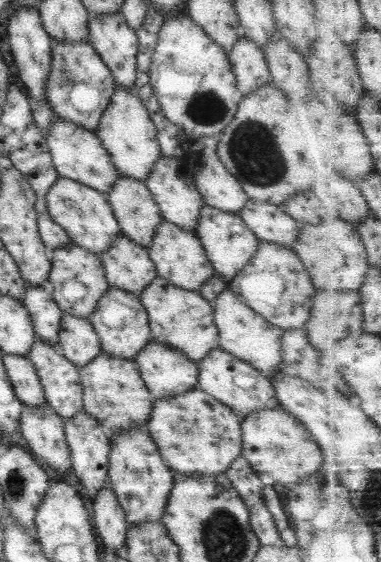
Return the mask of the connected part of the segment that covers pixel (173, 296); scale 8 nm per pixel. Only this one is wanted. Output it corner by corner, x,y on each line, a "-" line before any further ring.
157,275
138,297
147,311
151,339
181,351
196,363
213,349
219,348
220,335
215,324
213,307
199,292
172,286
172,283

